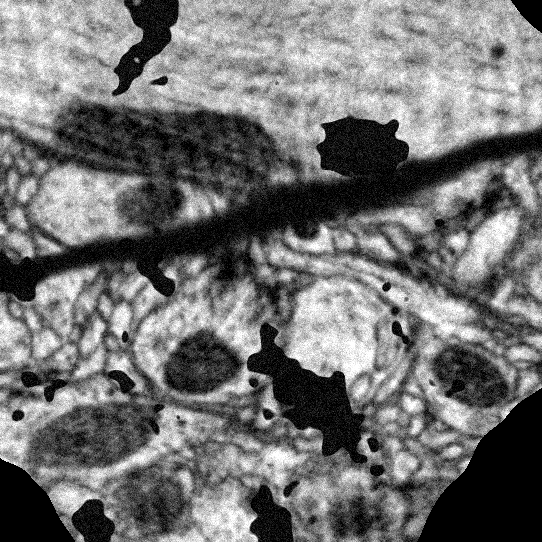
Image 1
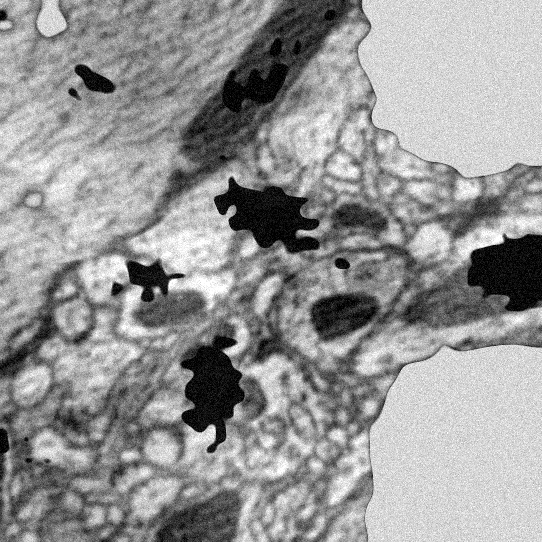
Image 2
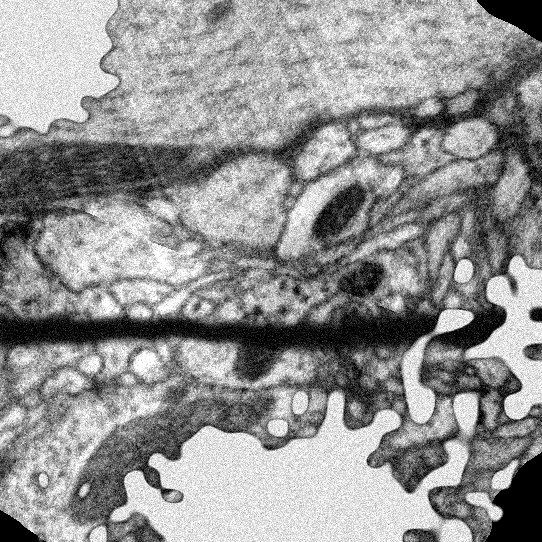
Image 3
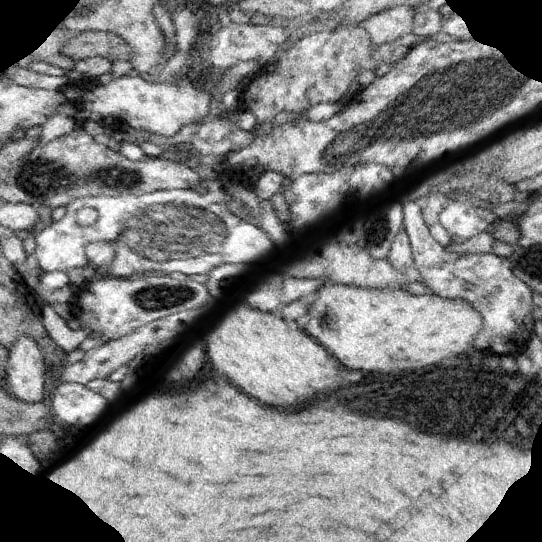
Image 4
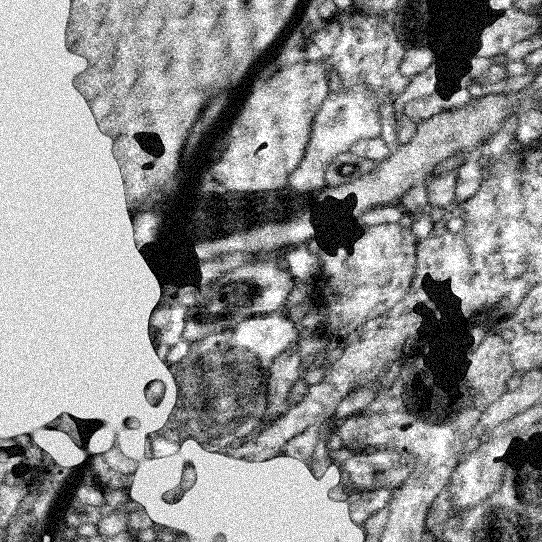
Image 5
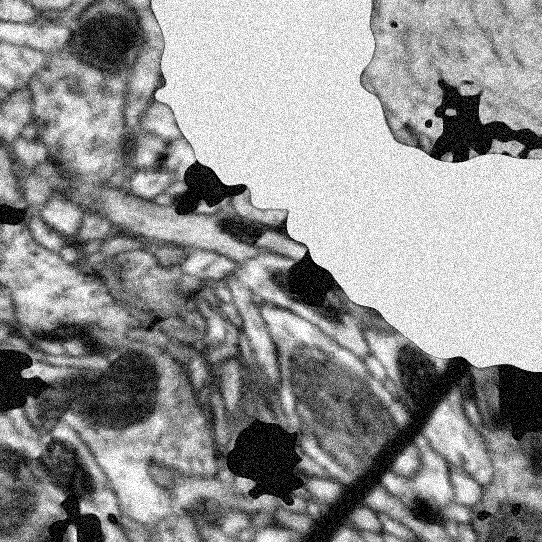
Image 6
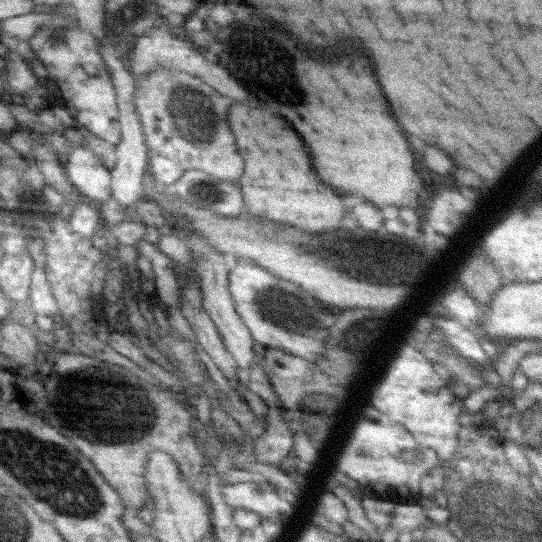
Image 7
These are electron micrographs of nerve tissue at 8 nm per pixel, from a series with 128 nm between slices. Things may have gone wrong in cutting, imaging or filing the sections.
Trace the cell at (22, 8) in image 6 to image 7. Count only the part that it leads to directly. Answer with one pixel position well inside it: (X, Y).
(0, 7)

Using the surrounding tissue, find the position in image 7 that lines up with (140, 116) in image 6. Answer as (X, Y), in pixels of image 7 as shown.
(143, 104)

